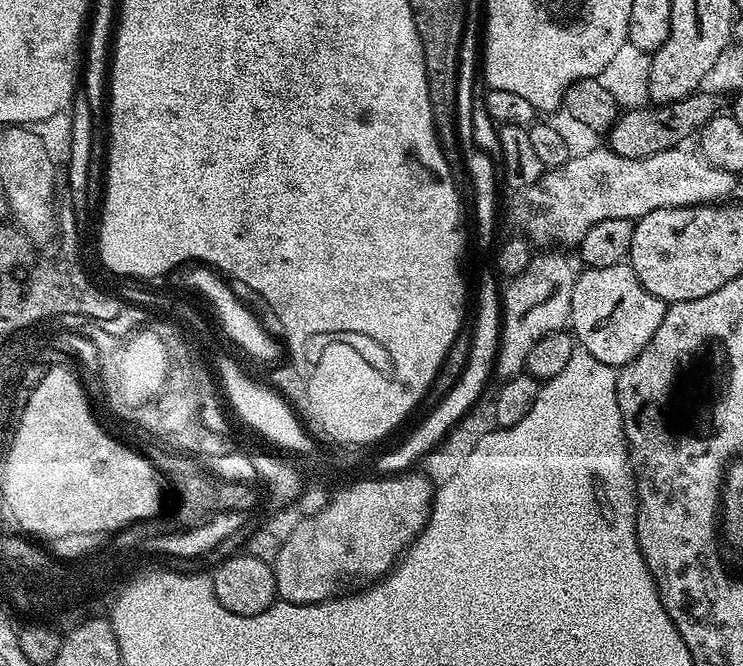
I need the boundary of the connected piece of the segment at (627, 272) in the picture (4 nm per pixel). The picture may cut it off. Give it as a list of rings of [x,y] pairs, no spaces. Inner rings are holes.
[[[627,262],[601,268],[584,268],[574,282],[570,331],[575,343],[583,351],[594,354],[594,358],[598,358],[598,362],[606,362],[611,368],[619,369],[621,366],[629,364],[638,354],[642,354],[646,342],[650,342],[650,338],[654,338],[654,330],[658,330],[658,326],[662,326],[665,307],[665,301],[650,294],[650,290],[646,290],[646,286],[642,286],[642,282],[638,282],[638,274],[634,274],[632,265]]]

